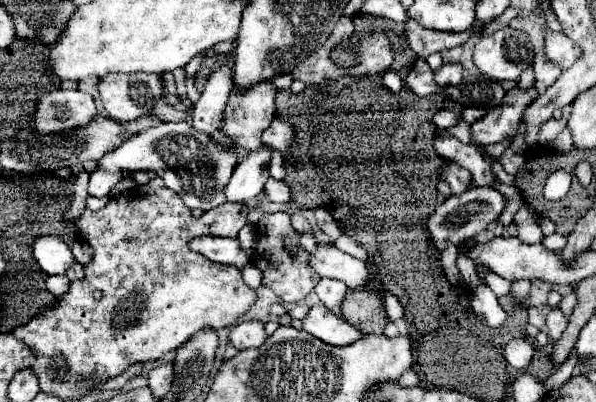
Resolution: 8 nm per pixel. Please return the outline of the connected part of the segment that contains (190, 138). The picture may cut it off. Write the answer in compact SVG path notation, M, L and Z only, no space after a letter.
M160 122L148 129L136 131L132 137L126 137L116 149L104 153L98 159L98 167L90 173L88 193L94 197L106 197L122 179L124 171L156 171L166 187L176 191L182 201L194 209L200 207L202 211L210 211L224 203L224 187L234 171L234 163L238 163L236 153L222 153L222 149L214 147L210 137L198 133L188 123Z

